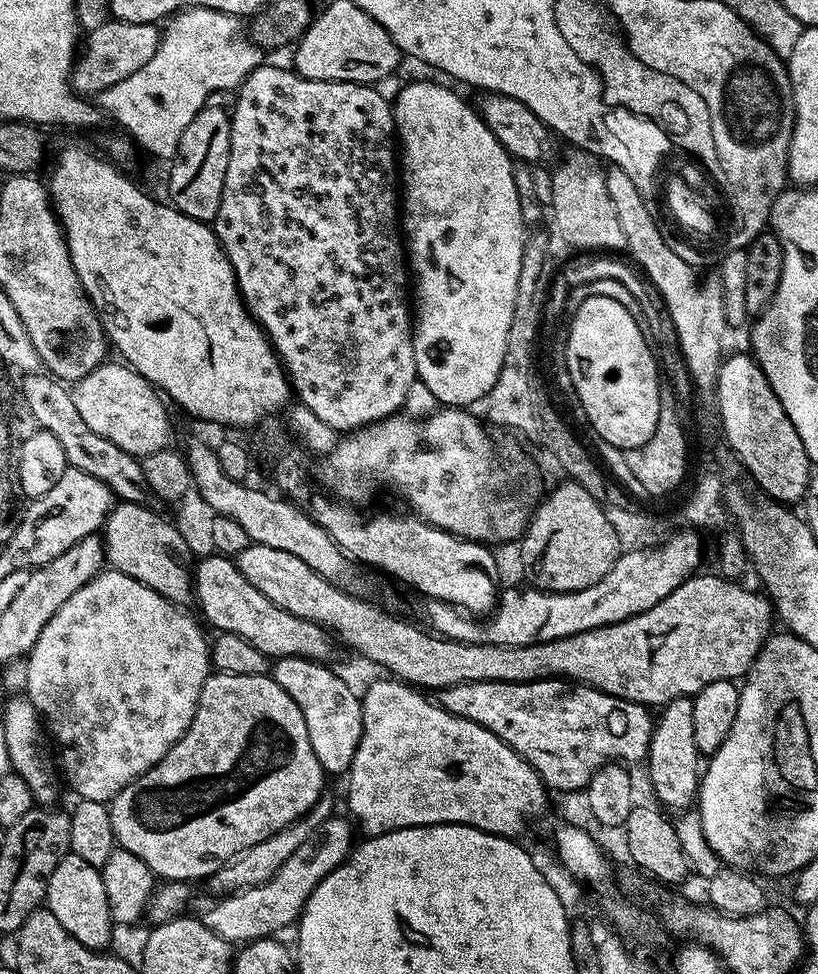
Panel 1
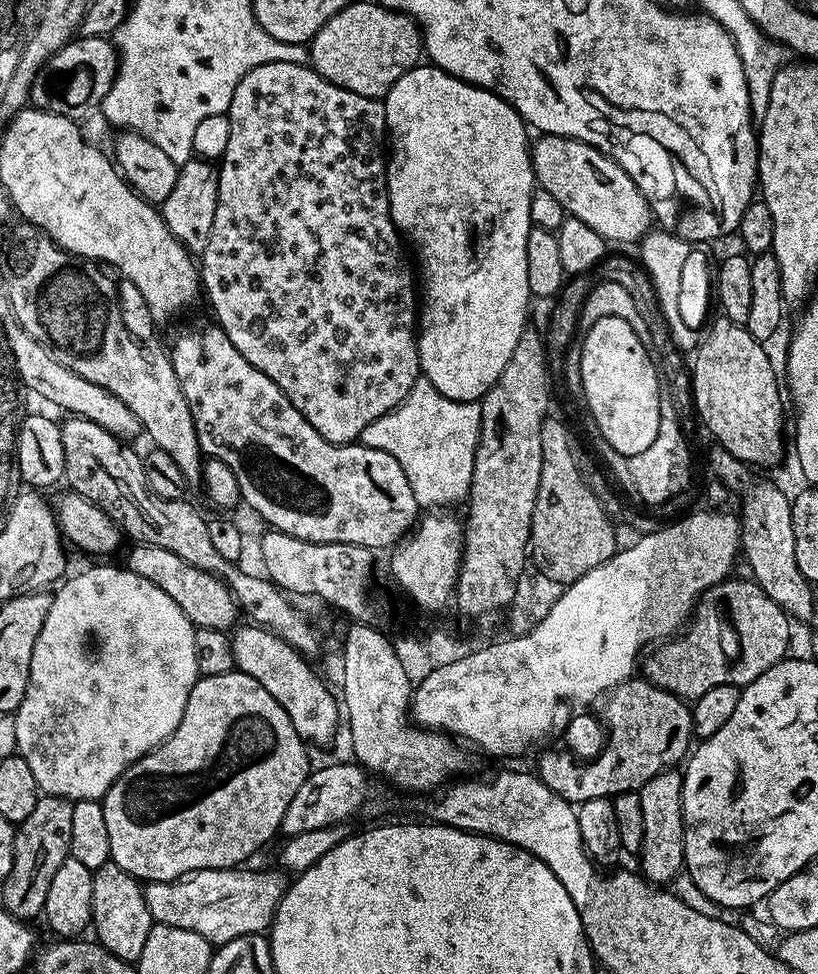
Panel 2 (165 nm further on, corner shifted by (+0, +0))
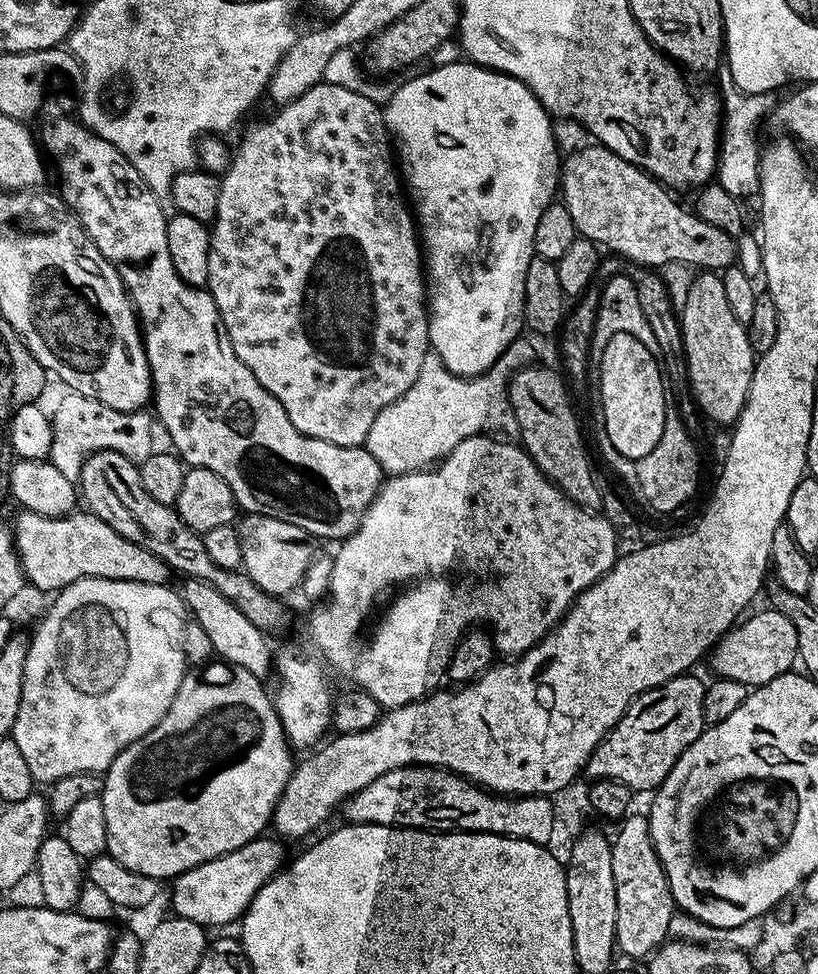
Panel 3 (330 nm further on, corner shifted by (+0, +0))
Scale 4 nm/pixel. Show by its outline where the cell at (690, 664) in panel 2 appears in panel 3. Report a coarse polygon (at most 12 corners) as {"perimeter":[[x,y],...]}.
{"perimeter":[[775,610],[719,641],[723,679],[759,686],[793,671],[798,630]]}

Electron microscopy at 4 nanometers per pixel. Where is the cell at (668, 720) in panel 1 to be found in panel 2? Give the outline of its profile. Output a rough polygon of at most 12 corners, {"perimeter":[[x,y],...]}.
{"perimeter":[[680,770],[639,790],[639,871],[668,886],[685,867]]}

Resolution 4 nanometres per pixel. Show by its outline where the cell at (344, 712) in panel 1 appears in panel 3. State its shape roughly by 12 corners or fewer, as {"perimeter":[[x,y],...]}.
{"perimeter":[[206,581],[182,599],[213,653],[250,674],[274,668],[269,637]]}

